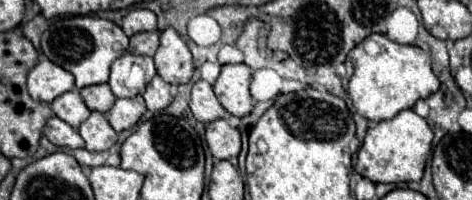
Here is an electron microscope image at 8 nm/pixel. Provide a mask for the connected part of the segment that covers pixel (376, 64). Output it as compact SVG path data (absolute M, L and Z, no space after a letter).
M371 33L349 53L355 71L349 79L347 95L359 115L369 121L395 117L403 109L411 109L419 99L433 95L439 79L431 71L431 55L417 45L401 45L385 35Z

